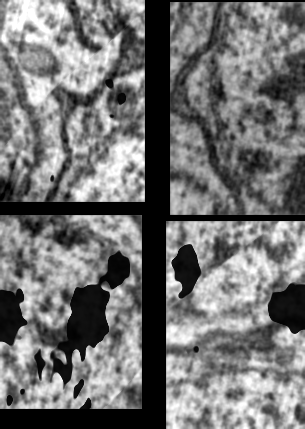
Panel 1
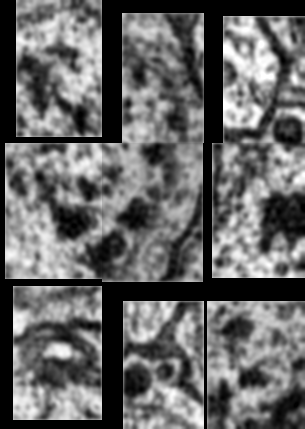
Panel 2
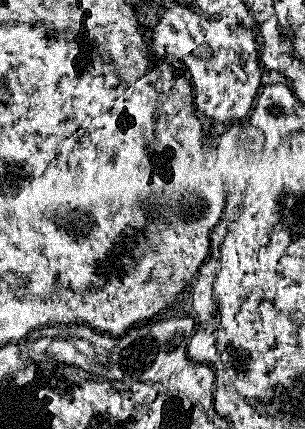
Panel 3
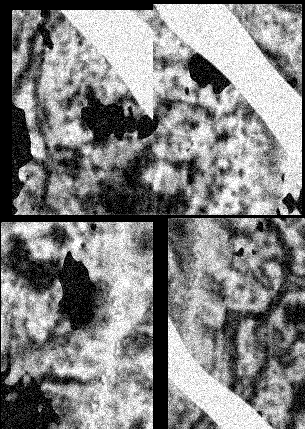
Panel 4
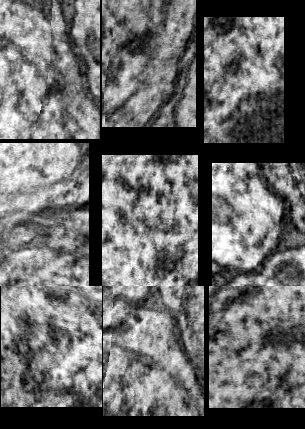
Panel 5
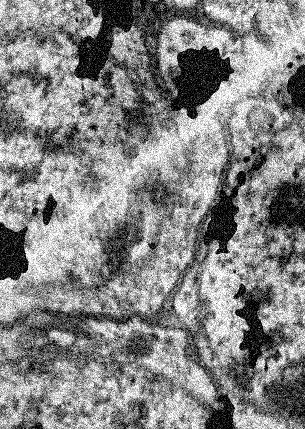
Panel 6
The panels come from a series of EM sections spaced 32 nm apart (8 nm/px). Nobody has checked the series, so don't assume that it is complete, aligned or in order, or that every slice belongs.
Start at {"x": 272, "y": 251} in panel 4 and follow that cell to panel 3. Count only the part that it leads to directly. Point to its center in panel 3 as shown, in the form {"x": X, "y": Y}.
{"x": 221, "y": 44}

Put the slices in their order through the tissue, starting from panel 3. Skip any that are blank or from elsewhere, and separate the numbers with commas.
3, 4, 2, 6, 5, 1

